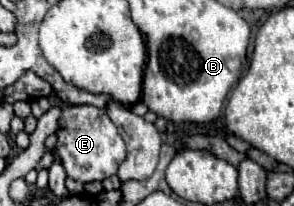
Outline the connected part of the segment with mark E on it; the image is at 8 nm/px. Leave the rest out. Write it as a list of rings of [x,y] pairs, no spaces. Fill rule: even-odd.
[[[68,106],[58,120],[56,136],[58,142],[54,152],[62,162],[66,176],[82,184],[88,184],[92,180],[104,180],[116,174],[120,162],[126,158],[126,146],[116,126],[108,118],[106,110],[100,110],[96,106]]]

